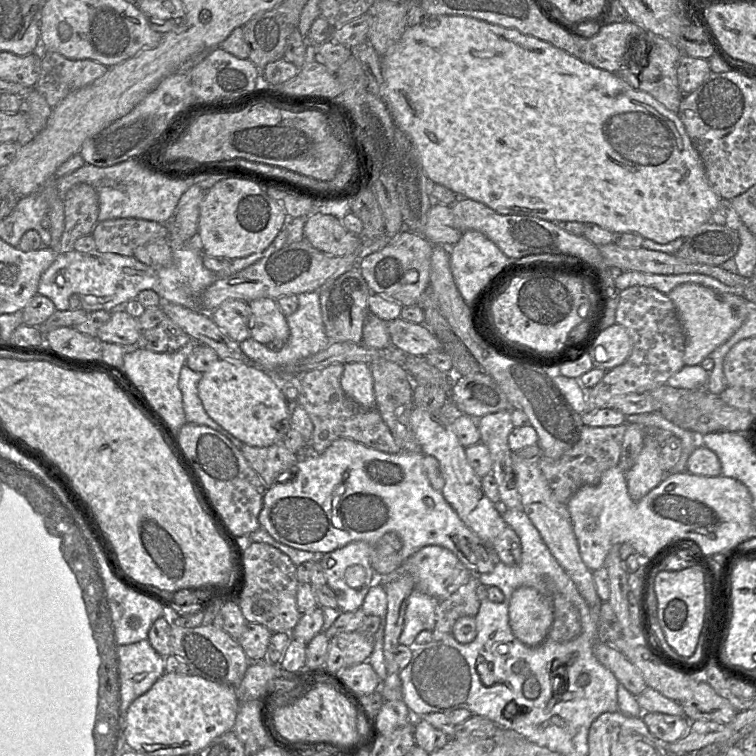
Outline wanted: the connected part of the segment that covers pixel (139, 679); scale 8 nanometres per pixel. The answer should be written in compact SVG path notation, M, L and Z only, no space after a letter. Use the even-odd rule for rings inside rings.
M148 639L133 644L118 645L117 652L121 691L119 736L121 742L124 742L123 754L128 750L124 732L129 706L146 693L166 671L165 657L155 651Z

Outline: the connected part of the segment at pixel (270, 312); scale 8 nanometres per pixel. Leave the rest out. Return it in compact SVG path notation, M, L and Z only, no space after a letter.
M262 298L248 303L250 308L250 338L267 345L274 340L287 341L290 335L286 316L280 310L277 301Z

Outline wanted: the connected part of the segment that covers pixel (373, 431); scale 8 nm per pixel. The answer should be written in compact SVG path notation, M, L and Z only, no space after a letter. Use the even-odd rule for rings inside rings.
M335 363L322 369L308 371L301 377L302 387L297 404L305 409L312 421L311 446L315 453L323 453L339 438L351 438L369 448L388 454L400 453L401 450L379 411L376 408L361 407L344 393L341 387L343 370L344 364Z

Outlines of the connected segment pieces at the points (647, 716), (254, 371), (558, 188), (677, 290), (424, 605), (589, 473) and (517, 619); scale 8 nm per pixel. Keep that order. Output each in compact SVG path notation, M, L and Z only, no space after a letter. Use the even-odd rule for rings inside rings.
M643 712L641 718L649 732L665 744L681 739L690 726L690 721L685 716Z
M219 359L202 374L197 390L208 416L249 446L268 447L281 442L290 427L291 405L273 378L259 366Z
M463 15L429 16L424 22L408 26L401 38L381 56L381 99L394 123L415 145L428 179L466 198L481 202L500 214L536 216L553 222L594 223L615 233L636 232L644 238L666 244L688 237L710 222L720 196L709 185L703 161L687 134L678 113L667 109L649 93L633 87L619 73L590 64L548 42Z
M694 283L676 286L668 297L675 306L685 334L685 366L699 365L712 351L725 343L743 324L752 305L743 296L717 293Z
M417 589L410 594L404 617L404 626L399 644L413 647L416 636L423 630L433 631L436 624L436 609L440 601Z
M627 424L607 427L591 427L583 425L578 442L558 459L552 459L543 454L538 458L538 466L545 477L551 491L559 503L567 501L583 486L596 485L601 475L608 469L617 466L620 461L621 446Z
M533 587L517 588L509 603L509 625L514 636L527 646L537 646L553 623L553 603Z

